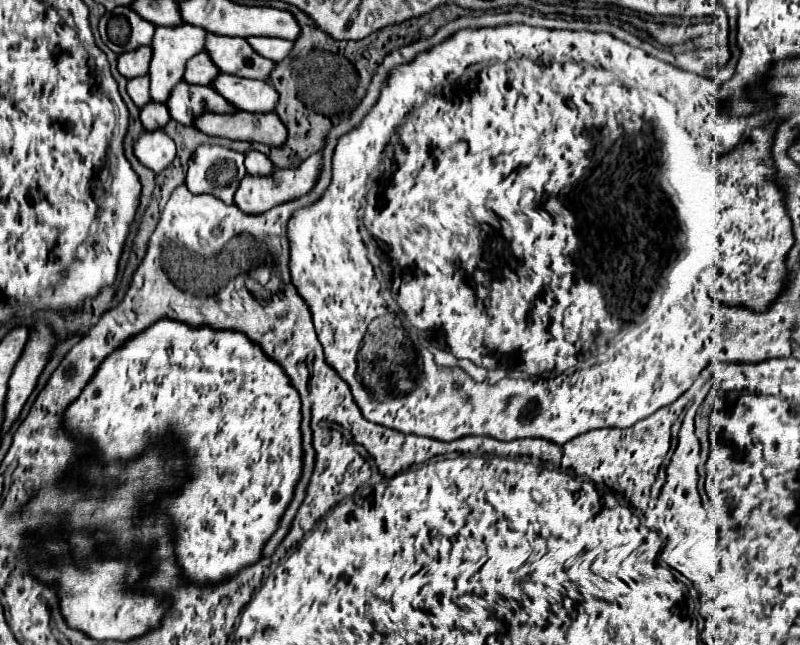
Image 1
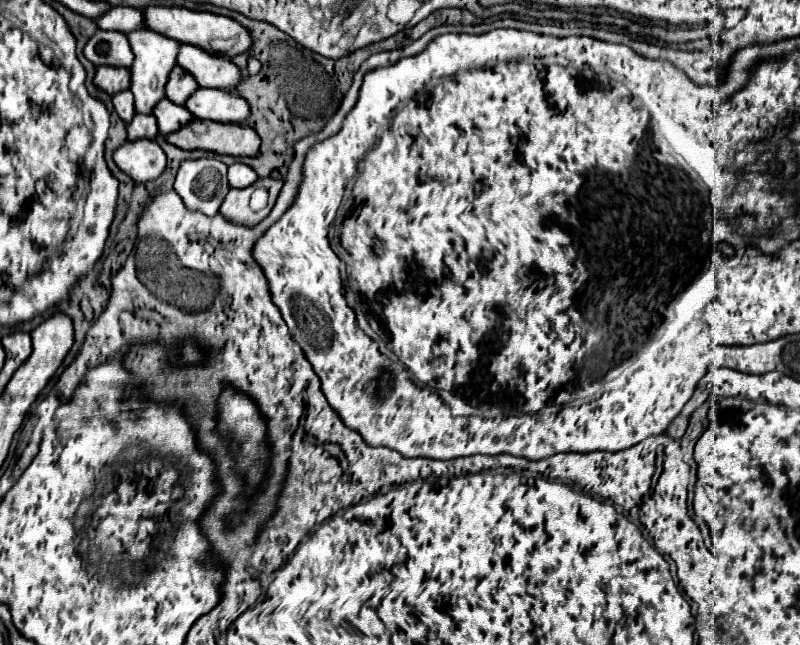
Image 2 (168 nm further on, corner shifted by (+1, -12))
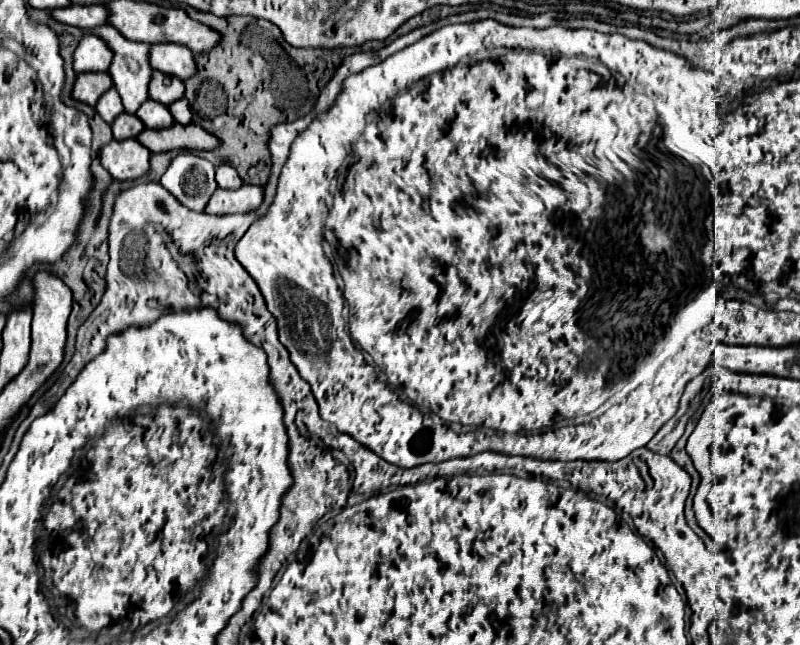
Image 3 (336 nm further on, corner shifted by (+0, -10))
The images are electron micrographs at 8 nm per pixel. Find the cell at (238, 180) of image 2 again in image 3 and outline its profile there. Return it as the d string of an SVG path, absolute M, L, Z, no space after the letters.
M221 164L221 166L217 166L215 176L217 176L217 186L219 186L219 188L237 190L237 188L241 188L241 184L243 184L241 178L237 176L235 168L231 168L229 164Z

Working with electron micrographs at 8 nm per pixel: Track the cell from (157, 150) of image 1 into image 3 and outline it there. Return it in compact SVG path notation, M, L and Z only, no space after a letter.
M129 138L125 142L111 140L101 148L101 166L115 180L135 180L149 170L151 152L143 148L137 140Z

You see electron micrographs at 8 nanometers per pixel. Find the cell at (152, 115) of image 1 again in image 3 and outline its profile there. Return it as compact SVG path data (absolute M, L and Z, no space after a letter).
M119 114L117 120L113 120L111 130L113 130L113 138L115 140L127 140L127 138L135 138L139 136L139 132L145 126L141 124L141 120L137 120L135 114Z

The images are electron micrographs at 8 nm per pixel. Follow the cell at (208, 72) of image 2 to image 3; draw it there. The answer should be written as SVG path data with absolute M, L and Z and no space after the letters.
M153 44L149 48L149 64L153 64L153 70L177 76L181 80L195 74L193 52L181 44Z

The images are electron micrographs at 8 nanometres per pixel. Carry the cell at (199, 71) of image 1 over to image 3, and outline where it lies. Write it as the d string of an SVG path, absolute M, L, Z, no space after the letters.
M153 72L153 80L149 80L149 98L169 106L171 102L183 98L183 92L185 92L185 86L181 80L161 72Z

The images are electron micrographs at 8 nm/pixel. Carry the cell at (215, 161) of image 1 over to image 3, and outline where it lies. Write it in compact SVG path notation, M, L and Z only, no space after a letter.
M179 154L171 160L159 184L189 210L203 212L211 194L217 190L215 166L195 154Z

